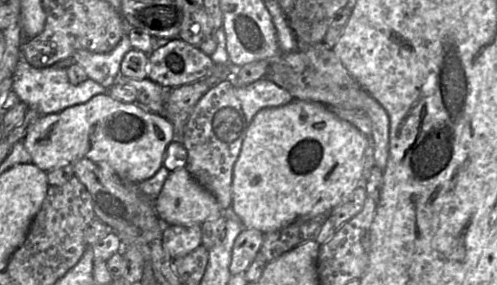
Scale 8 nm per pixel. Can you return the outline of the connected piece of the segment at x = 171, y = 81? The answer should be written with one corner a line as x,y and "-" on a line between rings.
175,38
149,54
148,78
161,86
176,88
207,77
215,67
211,56

